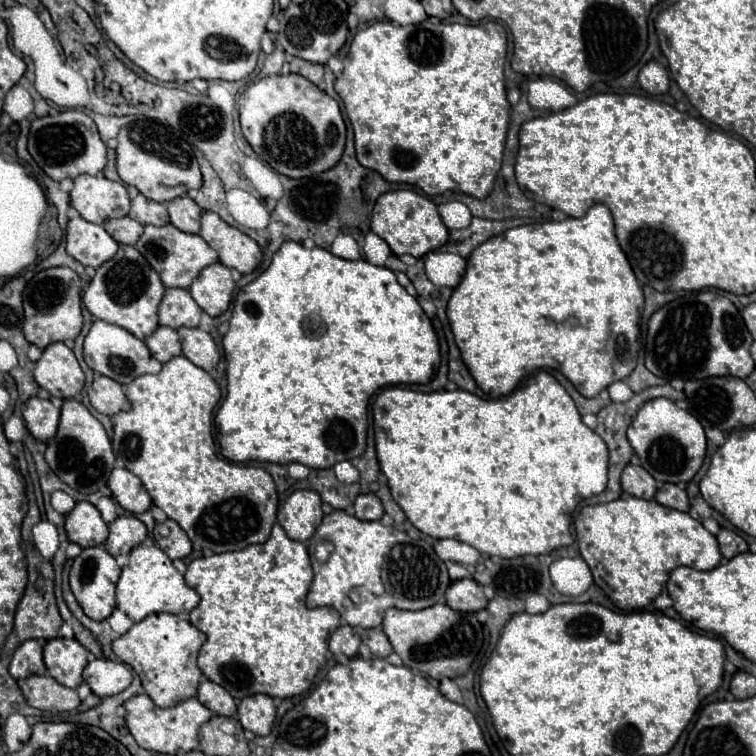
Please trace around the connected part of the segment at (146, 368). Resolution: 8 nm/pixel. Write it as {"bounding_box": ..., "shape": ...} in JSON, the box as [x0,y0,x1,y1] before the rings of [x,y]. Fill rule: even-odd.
{"bounding_box":[84,320,162,386],"shape":[[[96,320],[92,324],[92,328],[84,340],[84,360],[92,370],[120,382],[122,386],[130,384],[134,378],[138,378],[142,374],[156,374],[162,368],[162,364],[150,354],[144,340],[140,340],[134,334],[130,334],[128,330],[124,330],[116,324],[104,322],[104,320]]]}

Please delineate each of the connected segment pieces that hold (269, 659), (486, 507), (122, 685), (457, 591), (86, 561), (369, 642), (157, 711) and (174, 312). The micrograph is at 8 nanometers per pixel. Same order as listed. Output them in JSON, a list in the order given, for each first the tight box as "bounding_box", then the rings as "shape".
[{"bounding_box":[184,524,342,700],"shape":[[[274,524],[272,534],[264,544],[250,544],[236,552],[192,560],[184,580],[200,594],[200,604],[190,612],[190,622],[208,636],[198,654],[198,666],[204,676],[224,686],[238,700],[252,694],[292,698],[308,692],[316,672],[326,664],[328,638],[342,624],[340,614],[334,608],[326,606],[310,610],[306,606],[306,592],[312,576],[308,548],[302,542],[288,538],[280,524]]]},{"bounding_box":[372,370,608,558],"shape":[[[540,370],[532,378],[528,378],[522,386],[518,386],[510,396],[502,396],[496,400],[484,400],[472,392],[466,390],[438,390],[438,392],[412,392],[412,390],[388,386],[376,396],[372,404],[372,420],[374,420],[374,436],[376,436],[376,454],[382,472],[388,478],[388,486],[392,492],[392,498],[398,502],[398,506],[404,510],[408,520],[424,534],[440,540],[440,538],[454,538],[460,542],[466,542],[474,546],[478,552],[486,556],[500,556],[500,558],[518,558],[524,554],[548,554],[560,546],[570,546],[572,534],[570,534],[570,522],[572,512],[580,504],[580,500],[590,498],[594,494],[604,492],[608,482],[608,448],[604,440],[584,426],[574,400],[568,396],[568,392],[562,388],[562,384],[548,372]]]},{"bounding_box":[84,658,132,696],"shape":[[[96,658],[84,668],[84,682],[92,688],[98,696],[114,696],[126,690],[132,682],[132,672],[126,664]]]},{"bounding_box":[446,578,488,612],"shape":[[[472,578],[454,580],[448,586],[446,602],[450,608],[456,608],[458,612],[478,612],[486,608],[488,598],[482,592],[482,586]]]},{"bounding_box":[70,546,120,620],"shape":[[[102,546],[84,548],[82,554],[74,558],[72,570],[70,570],[70,588],[86,616],[90,616],[92,620],[104,620],[112,614],[112,610],[116,608],[114,588],[118,578],[120,578],[120,566],[116,564],[114,556],[108,554],[108,550]]]},{"bounding_box":[358,626,392,658],"shape":[[[376,626],[376,628],[368,628],[368,630],[358,628],[358,634],[360,634],[362,642],[370,648],[370,652],[372,652],[374,656],[378,656],[378,658],[386,658],[386,656],[392,652],[392,644],[390,644],[388,636],[384,634],[384,630],[382,630],[380,626]]]},{"bounding_box":[124,694,212,754],"shape":[[[138,694],[130,700],[124,702],[126,708],[126,726],[130,734],[136,738],[136,742],[154,752],[164,752],[164,754],[180,754],[180,752],[190,752],[198,748],[198,730],[204,722],[212,718],[212,712],[200,704],[196,698],[184,700],[172,708],[158,708],[148,694]]]},{"bounding_box":[158,288,202,328],"shape":[[[166,288],[162,304],[158,308],[160,324],[170,328],[198,326],[202,308],[194,302],[186,288]]]}]

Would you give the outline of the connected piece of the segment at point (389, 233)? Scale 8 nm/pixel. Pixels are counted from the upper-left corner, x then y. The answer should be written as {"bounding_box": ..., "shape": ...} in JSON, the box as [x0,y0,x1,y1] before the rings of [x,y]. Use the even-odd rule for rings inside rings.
{"bounding_box":[372,190,448,258],"shape":[[[394,190],[382,194],[374,204],[372,232],[386,240],[396,256],[412,254],[414,258],[422,258],[424,254],[442,248],[448,240],[448,228],[438,214],[438,206],[414,190]]]}

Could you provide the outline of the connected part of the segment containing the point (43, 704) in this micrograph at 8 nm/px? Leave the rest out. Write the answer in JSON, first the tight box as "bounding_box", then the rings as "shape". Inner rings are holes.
{"bounding_box":[22,676,80,712],"shape":[[[28,676],[22,680],[22,692],[30,706],[44,712],[66,712],[74,710],[80,704],[76,690],[62,686],[52,676]]]}

